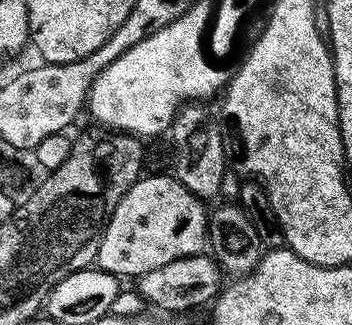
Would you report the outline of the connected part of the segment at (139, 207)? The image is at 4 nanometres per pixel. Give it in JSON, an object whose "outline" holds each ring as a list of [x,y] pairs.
{"outline":[[[141,175],[140,179],[126,190],[124,197],[114,206],[112,216],[108,219],[108,225],[100,236],[100,245],[94,264],[103,270],[121,278],[135,278],[158,266],[166,266],[166,262],[174,262],[174,258],[186,258],[187,256],[198,256],[205,251],[208,238],[208,214],[209,209],[205,201],[200,200],[182,182],[178,182],[175,176]]]}

